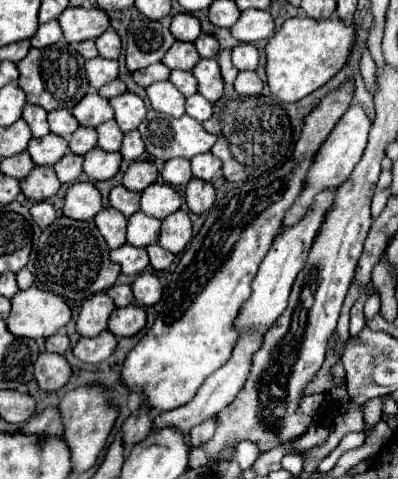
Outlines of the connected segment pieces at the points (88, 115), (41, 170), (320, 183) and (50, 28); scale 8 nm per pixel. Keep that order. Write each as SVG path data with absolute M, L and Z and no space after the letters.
M97 92L85 94L85 98L71 112L81 126L99 126L101 122L113 118L113 108Z
M35 166L29 176L25 176L21 180L21 192L29 198L29 200L45 200L57 194L61 182L55 176L55 170L49 166Z
M353 102L347 108L347 114L337 122L333 132L325 140L325 146L321 146L321 150L317 154L317 162L313 162L313 170L309 170L309 186L305 186L305 192L301 194L301 198L291 206L291 212L285 214L285 226L295 224L309 210L309 204L313 202L313 198L319 190L323 190L327 186L339 186L341 182L345 182L345 178L349 178L349 174L353 172L357 162L363 158L369 130L371 130L371 120L369 120L367 110L359 102Z
M53 20L53 22L47 22L47 24L41 24L39 30L35 32L35 36L31 38L31 46L33 48L47 48L55 42L61 40L61 28L59 28L59 22Z

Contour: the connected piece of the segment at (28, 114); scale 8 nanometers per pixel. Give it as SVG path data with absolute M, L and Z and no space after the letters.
M27 104L23 108L23 120L29 124L33 136L41 138L41 136L47 136L49 134L49 126L47 126L47 112L41 110L39 106L33 106L33 104Z

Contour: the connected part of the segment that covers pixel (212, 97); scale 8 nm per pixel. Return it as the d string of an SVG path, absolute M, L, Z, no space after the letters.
M199 60L191 70L197 78L199 94L205 96L209 102L215 102L223 94L223 78L219 74L217 60Z

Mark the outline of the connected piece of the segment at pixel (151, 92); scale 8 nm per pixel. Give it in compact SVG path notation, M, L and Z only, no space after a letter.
M153 82L147 88L147 96L151 102L151 108L169 116L183 116L185 114L185 98L179 94L179 90L169 82Z

